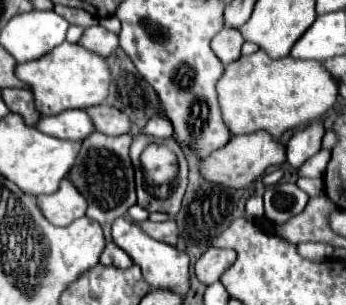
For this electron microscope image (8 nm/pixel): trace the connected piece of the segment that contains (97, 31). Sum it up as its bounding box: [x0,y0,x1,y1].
[80,25,118,57]

